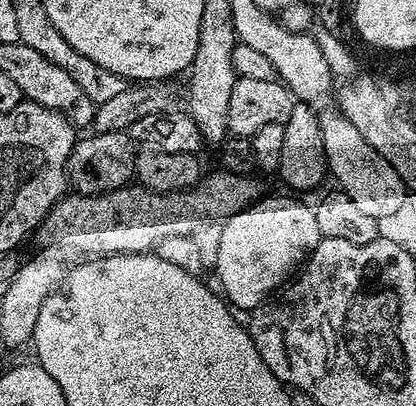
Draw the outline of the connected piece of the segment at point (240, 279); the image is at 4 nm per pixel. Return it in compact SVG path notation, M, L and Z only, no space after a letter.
M287 197L256 201L222 222L218 234L220 247L213 270L214 276L219 276L218 288L236 310L244 311L253 310L268 300L306 262L321 236L314 208Z

